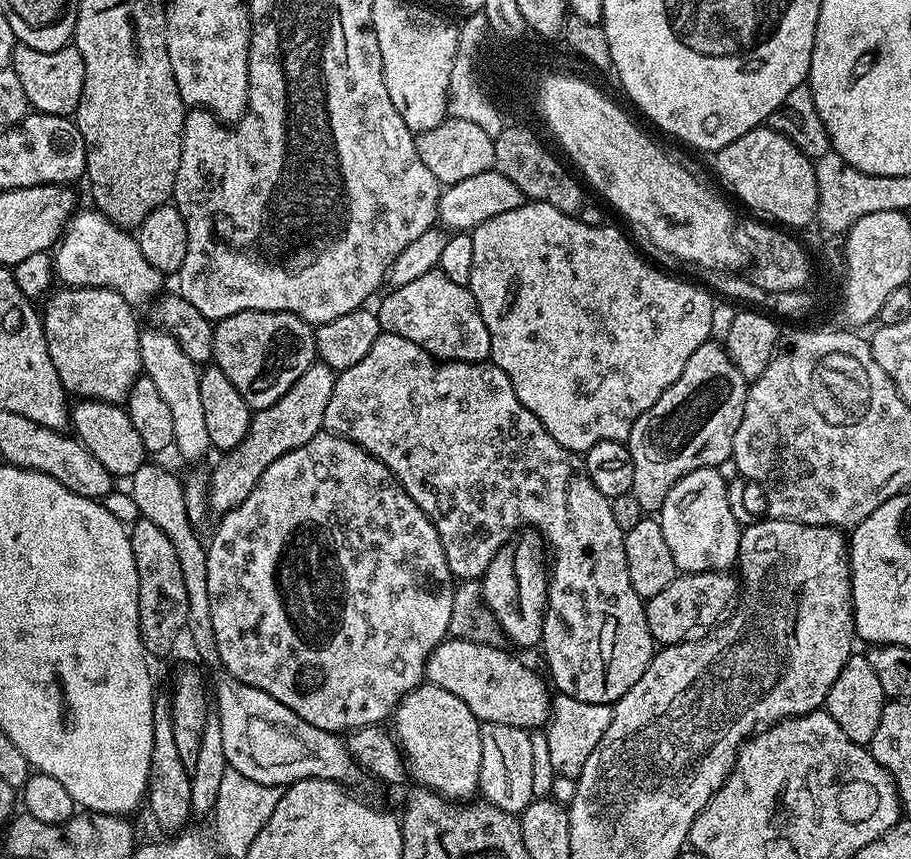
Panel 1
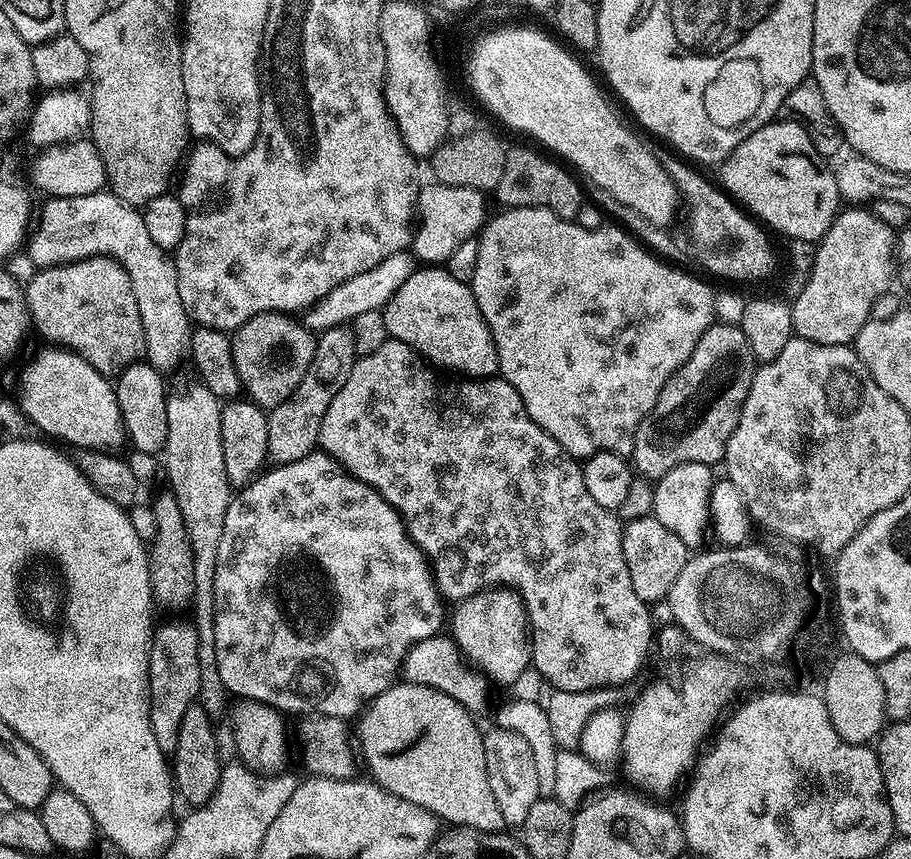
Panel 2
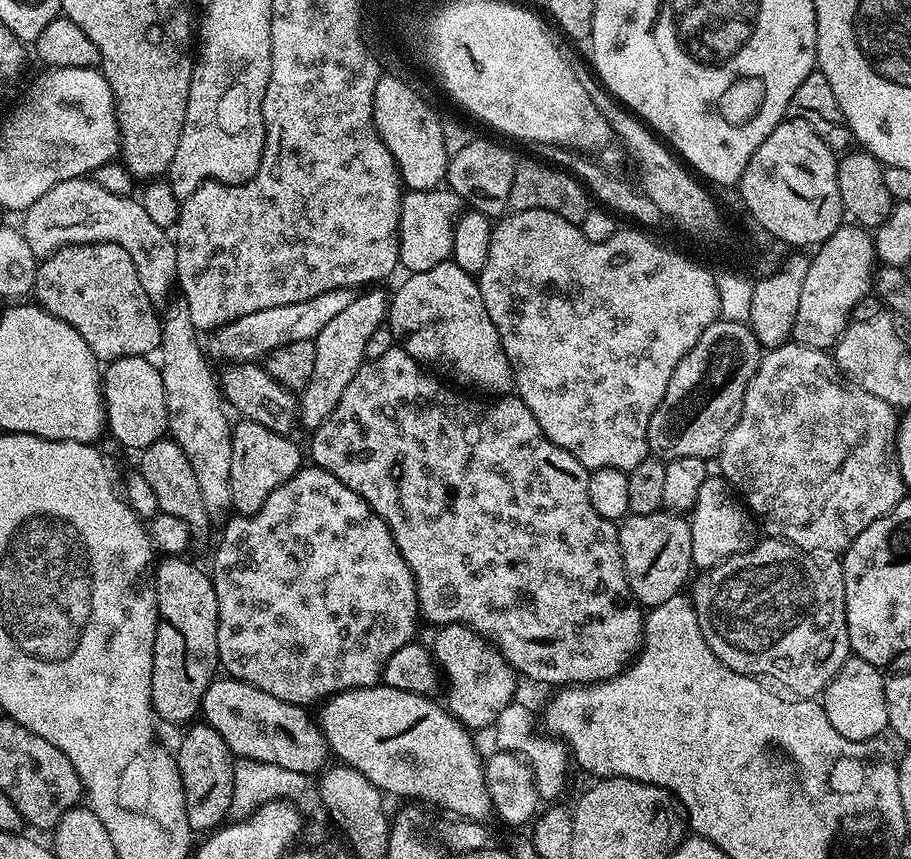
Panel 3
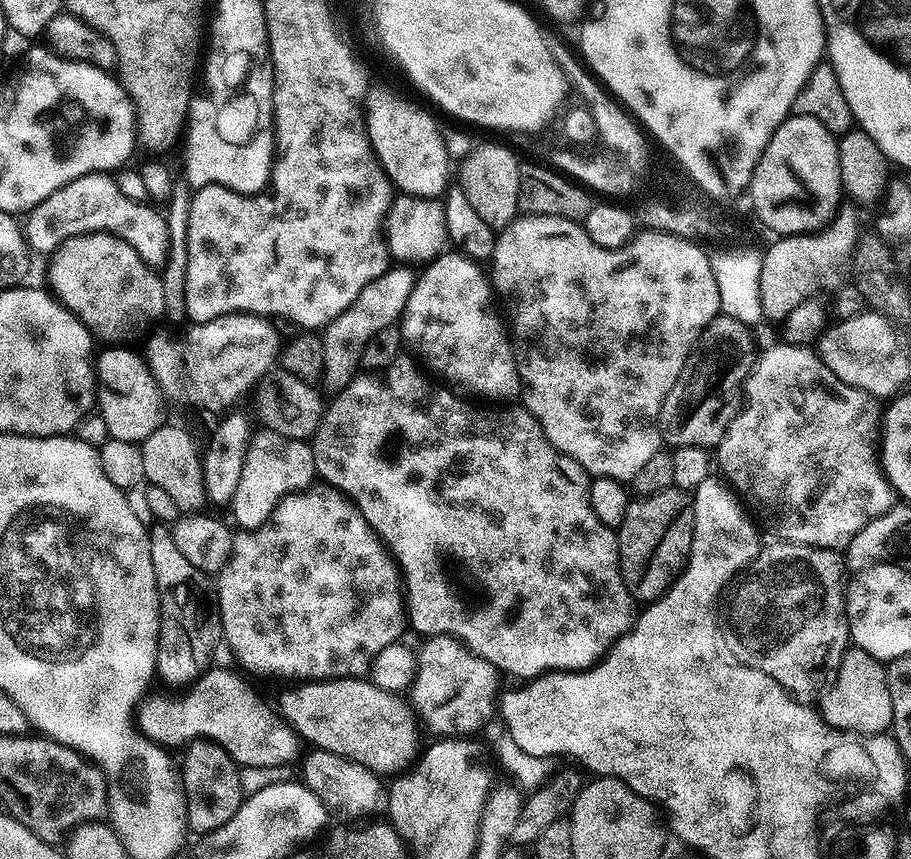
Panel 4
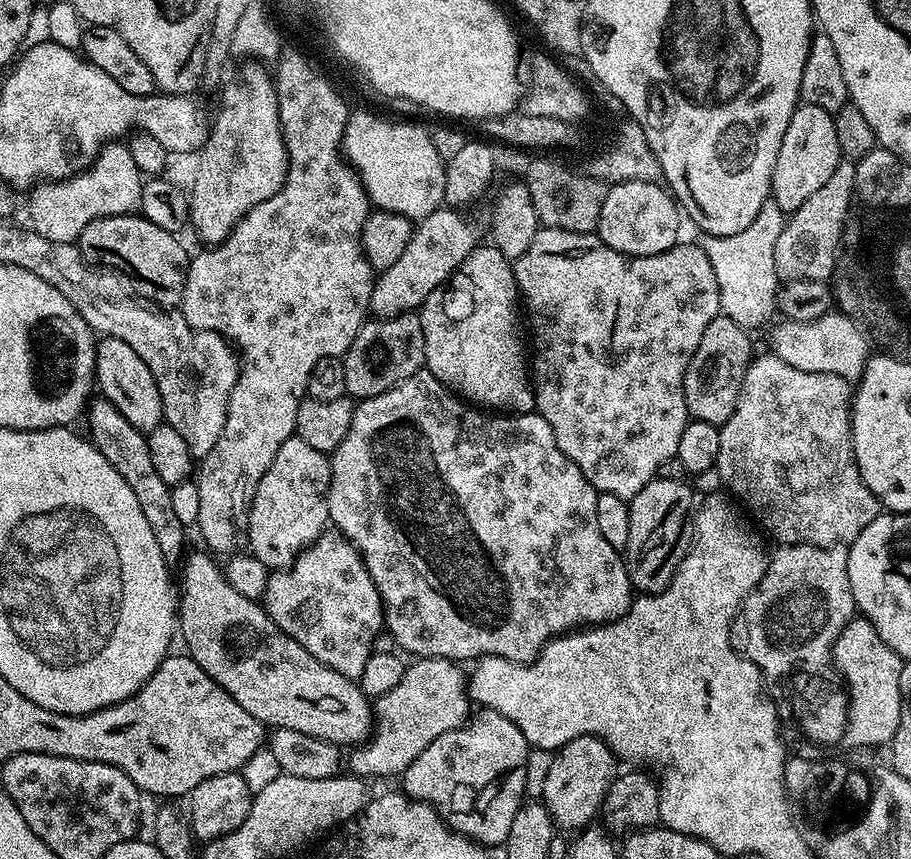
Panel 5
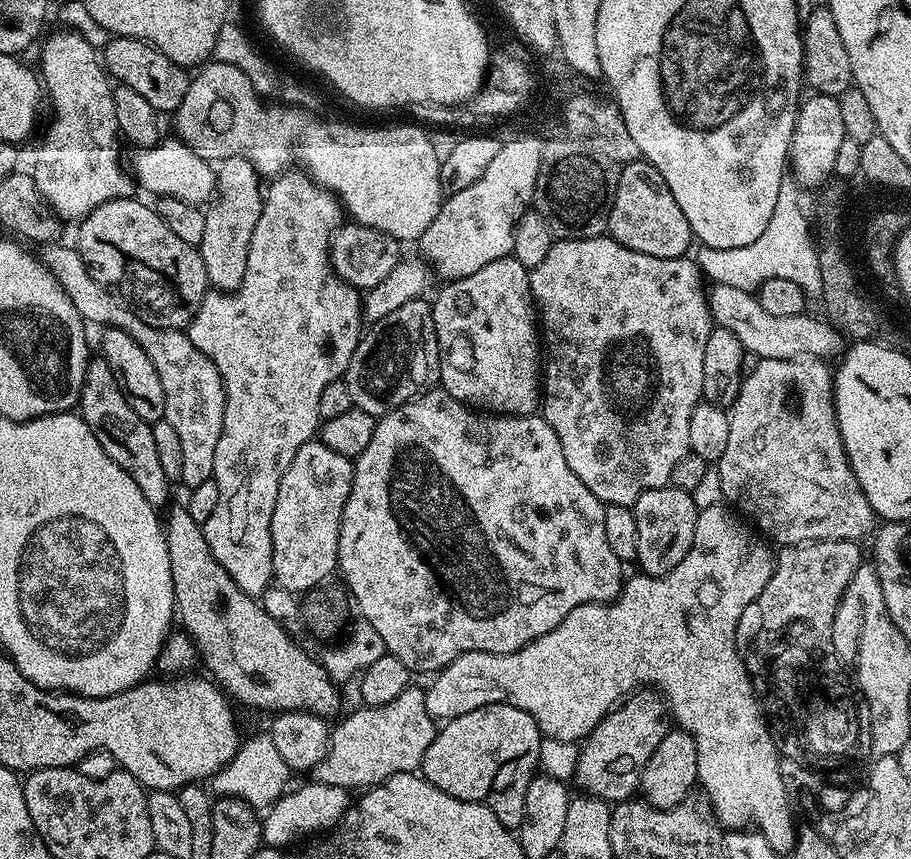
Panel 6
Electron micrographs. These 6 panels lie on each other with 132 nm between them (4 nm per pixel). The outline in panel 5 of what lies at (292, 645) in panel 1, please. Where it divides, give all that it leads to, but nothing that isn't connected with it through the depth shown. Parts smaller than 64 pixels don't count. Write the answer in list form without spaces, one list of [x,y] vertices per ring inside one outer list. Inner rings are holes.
[[[325,530],[308,548],[304,549],[291,568],[276,570],[268,577],[268,585],[262,597],[264,609],[287,636],[294,638],[298,646],[306,646],[318,662],[346,678],[359,681],[366,666],[366,658],[374,651],[372,643],[385,627],[384,603],[380,601],[372,576],[366,570],[364,560],[346,537],[335,530]]]

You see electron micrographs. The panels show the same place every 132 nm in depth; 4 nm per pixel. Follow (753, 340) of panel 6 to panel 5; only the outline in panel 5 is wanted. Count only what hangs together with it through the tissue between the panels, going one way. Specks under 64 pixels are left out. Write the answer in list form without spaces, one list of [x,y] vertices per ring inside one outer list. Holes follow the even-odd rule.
[[[833,310],[827,312],[822,318],[814,318],[810,322],[798,322],[787,318],[779,322],[781,324],[772,332],[771,348],[779,360],[794,366],[794,370],[829,372],[838,374],[849,382],[859,381],[870,359],[869,341],[852,317],[844,315],[839,310]]]

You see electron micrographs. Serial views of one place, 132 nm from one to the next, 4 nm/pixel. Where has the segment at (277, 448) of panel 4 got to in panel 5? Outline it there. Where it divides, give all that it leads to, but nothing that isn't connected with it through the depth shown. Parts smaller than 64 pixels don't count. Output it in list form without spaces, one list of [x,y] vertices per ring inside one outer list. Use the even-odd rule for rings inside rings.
[[[294,434],[286,442],[282,442],[282,446],[278,446],[278,454],[274,454],[274,462],[270,462],[266,474],[262,474],[262,482],[258,482],[258,490],[252,499],[248,519],[247,547],[251,555],[255,556],[258,562],[262,562],[265,568],[269,570],[291,568],[296,557],[325,531],[329,523],[328,491],[331,477],[331,459],[325,453],[314,450],[314,446],[309,446],[301,436]]]

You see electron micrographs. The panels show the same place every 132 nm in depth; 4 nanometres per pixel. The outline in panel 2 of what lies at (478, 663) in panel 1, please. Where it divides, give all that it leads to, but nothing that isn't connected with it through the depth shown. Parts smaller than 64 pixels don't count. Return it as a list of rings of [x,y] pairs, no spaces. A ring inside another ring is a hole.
[[[437,634],[419,640],[406,654],[402,676],[407,683],[430,686],[442,694],[450,694],[450,698],[454,698],[467,712],[473,714],[480,714],[488,704],[488,687],[490,687],[488,677],[480,668],[465,659],[455,640],[448,634]]]

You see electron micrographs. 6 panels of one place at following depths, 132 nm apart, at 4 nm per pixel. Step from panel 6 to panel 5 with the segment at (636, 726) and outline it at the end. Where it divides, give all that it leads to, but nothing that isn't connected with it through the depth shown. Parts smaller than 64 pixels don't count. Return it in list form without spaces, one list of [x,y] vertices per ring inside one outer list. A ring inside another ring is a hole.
[[[579,736],[555,749],[542,797],[544,808],[549,812],[555,827],[560,830],[583,830],[589,827],[595,821],[592,819],[595,818],[596,811],[599,813],[603,809],[604,800],[617,775],[616,755],[596,736]]]

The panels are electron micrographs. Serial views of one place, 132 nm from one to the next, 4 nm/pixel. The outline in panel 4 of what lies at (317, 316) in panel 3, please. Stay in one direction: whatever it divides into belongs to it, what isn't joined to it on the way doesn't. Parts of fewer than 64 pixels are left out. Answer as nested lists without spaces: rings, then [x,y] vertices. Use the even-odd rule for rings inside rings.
[[[230,312],[210,322],[188,326],[181,340],[168,332],[156,332],[142,348],[142,355],[169,405],[181,404],[200,412],[223,413],[239,405],[236,403],[269,375],[280,348],[280,340],[271,324],[263,316]]]

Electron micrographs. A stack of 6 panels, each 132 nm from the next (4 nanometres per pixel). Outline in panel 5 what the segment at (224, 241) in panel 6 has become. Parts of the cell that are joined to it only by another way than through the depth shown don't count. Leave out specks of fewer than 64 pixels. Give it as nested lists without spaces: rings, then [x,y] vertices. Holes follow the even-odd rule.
[[[244,62],[232,81],[219,89],[220,109],[210,124],[208,141],[199,153],[200,165],[190,187],[190,224],[205,240],[205,245],[215,246],[232,232],[232,227],[254,206],[274,198],[288,173],[288,151],[280,129],[280,107],[276,97],[276,85],[263,63]]]

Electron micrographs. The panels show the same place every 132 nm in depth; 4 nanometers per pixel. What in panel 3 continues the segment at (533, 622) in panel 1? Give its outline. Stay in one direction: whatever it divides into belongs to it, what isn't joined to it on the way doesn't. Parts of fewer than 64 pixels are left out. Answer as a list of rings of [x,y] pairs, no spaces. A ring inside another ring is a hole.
[[[445,624],[439,629],[430,651],[439,671],[448,675],[446,707],[465,728],[491,729],[502,710],[517,695],[518,673],[488,637],[465,624]]]

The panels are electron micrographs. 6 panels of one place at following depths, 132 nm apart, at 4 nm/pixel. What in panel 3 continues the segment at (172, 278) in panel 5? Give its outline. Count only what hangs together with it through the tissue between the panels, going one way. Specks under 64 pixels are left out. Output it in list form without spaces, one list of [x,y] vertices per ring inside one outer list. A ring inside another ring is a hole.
[[[72,244],[69,248],[60,248],[51,256],[41,259],[36,272],[34,300],[54,318],[74,326],[74,330],[86,338],[86,346],[90,346],[101,362],[131,356],[151,357],[160,347],[161,313],[146,290],[142,290],[142,278],[138,278],[130,254],[126,254],[126,250],[117,244]]]

